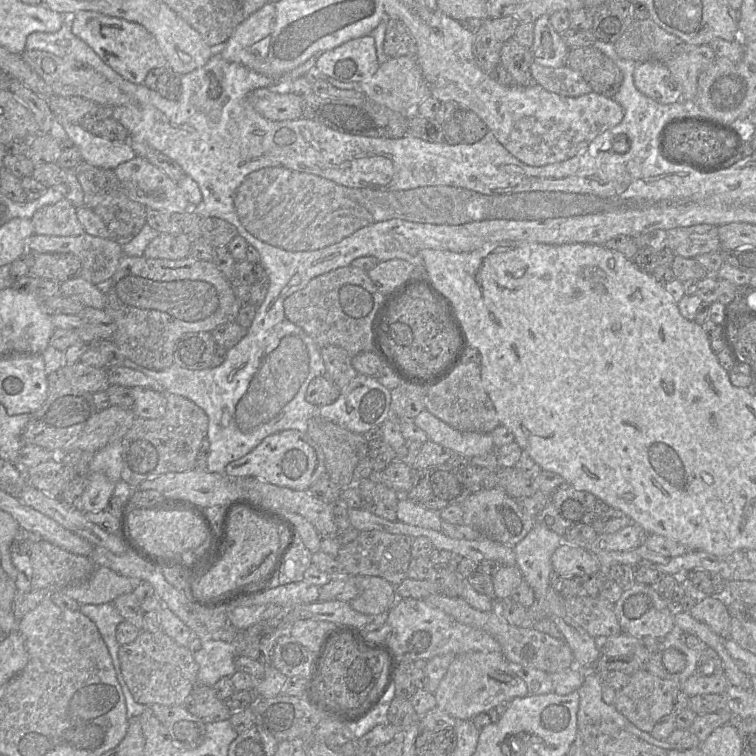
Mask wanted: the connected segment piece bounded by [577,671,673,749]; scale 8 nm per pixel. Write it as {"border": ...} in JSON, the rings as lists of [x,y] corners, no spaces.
{"border":[[[584,671],[584,681],[577,693],[579,695],[577,726],[585,725],[586,721],[610,721],[653,746],[673,749],[667,741],[657,740],[650,733],[638,729],[618,712],[613,704],[606,704],[602,699],[602,682],[596,672]]]}

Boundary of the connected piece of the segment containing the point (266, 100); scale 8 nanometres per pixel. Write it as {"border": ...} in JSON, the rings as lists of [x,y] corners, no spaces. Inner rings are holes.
{"border":[[[258,88],[247,95],[247,101],[269,120],[295,120],[302,117],[302,96],[294,93],[278,93],[272,88]]]}

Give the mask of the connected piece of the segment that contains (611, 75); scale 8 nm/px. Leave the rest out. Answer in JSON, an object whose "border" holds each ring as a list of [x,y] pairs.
{"border":[[[593,46],[570,49],[565,66],[579,72],[594,92],[608,98],[615,96],[624,80],[614,61]]]}

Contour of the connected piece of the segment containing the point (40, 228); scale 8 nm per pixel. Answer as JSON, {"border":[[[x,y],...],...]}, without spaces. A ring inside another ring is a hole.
{"border":[[[66,198],[36,210],[31,221],[37,235],[67,237],[85,233],[77,218],[76,208]]]}

